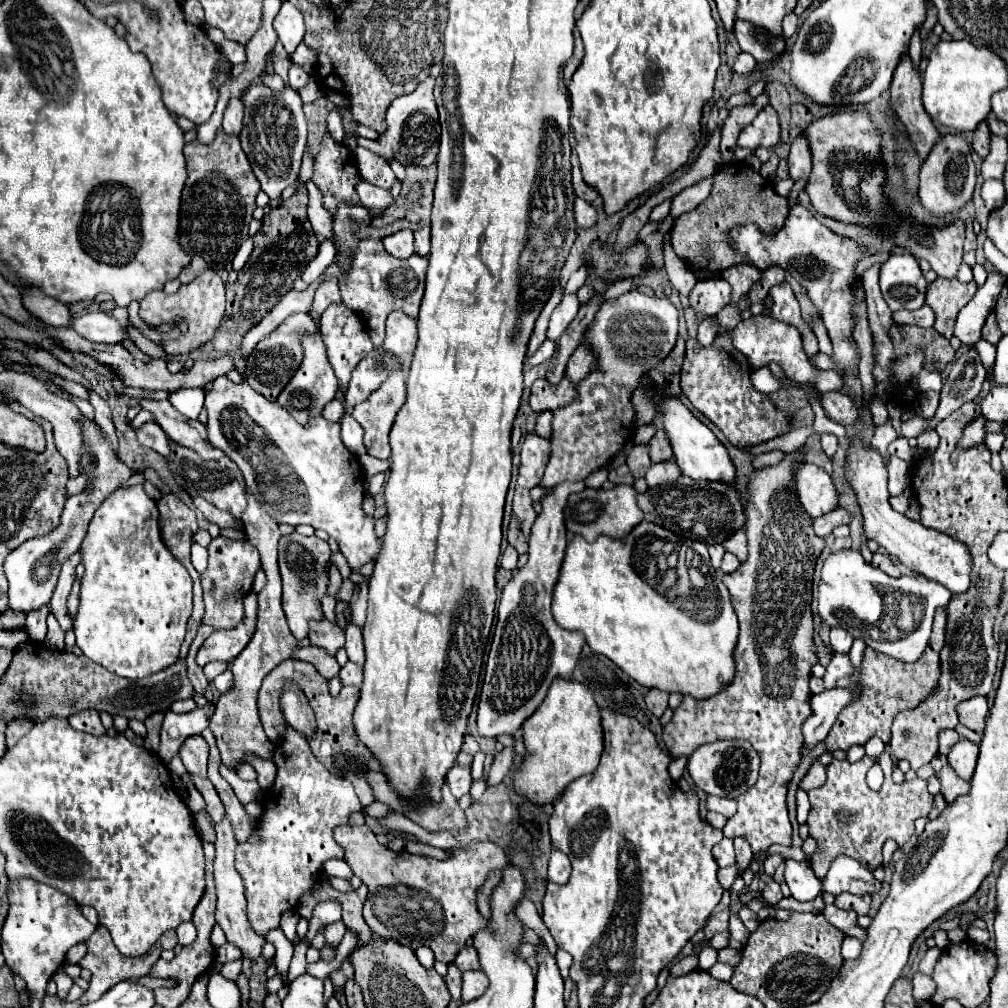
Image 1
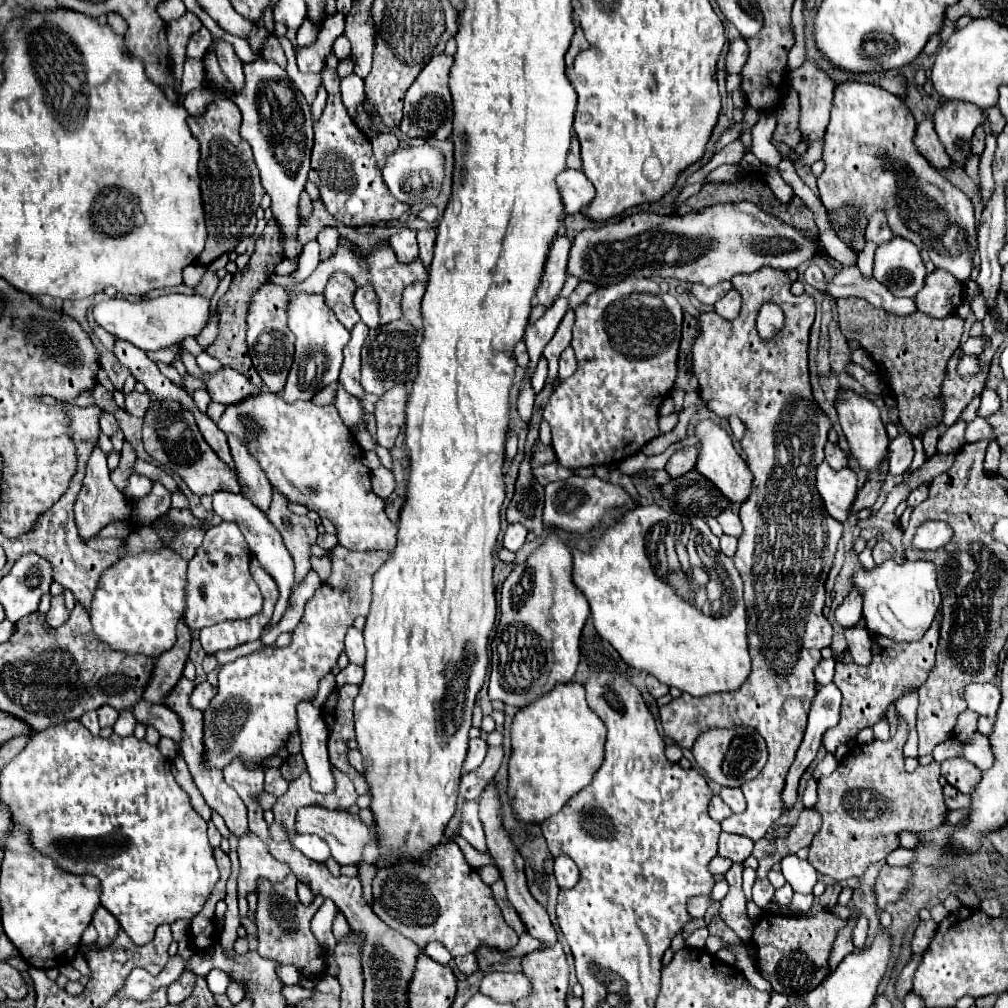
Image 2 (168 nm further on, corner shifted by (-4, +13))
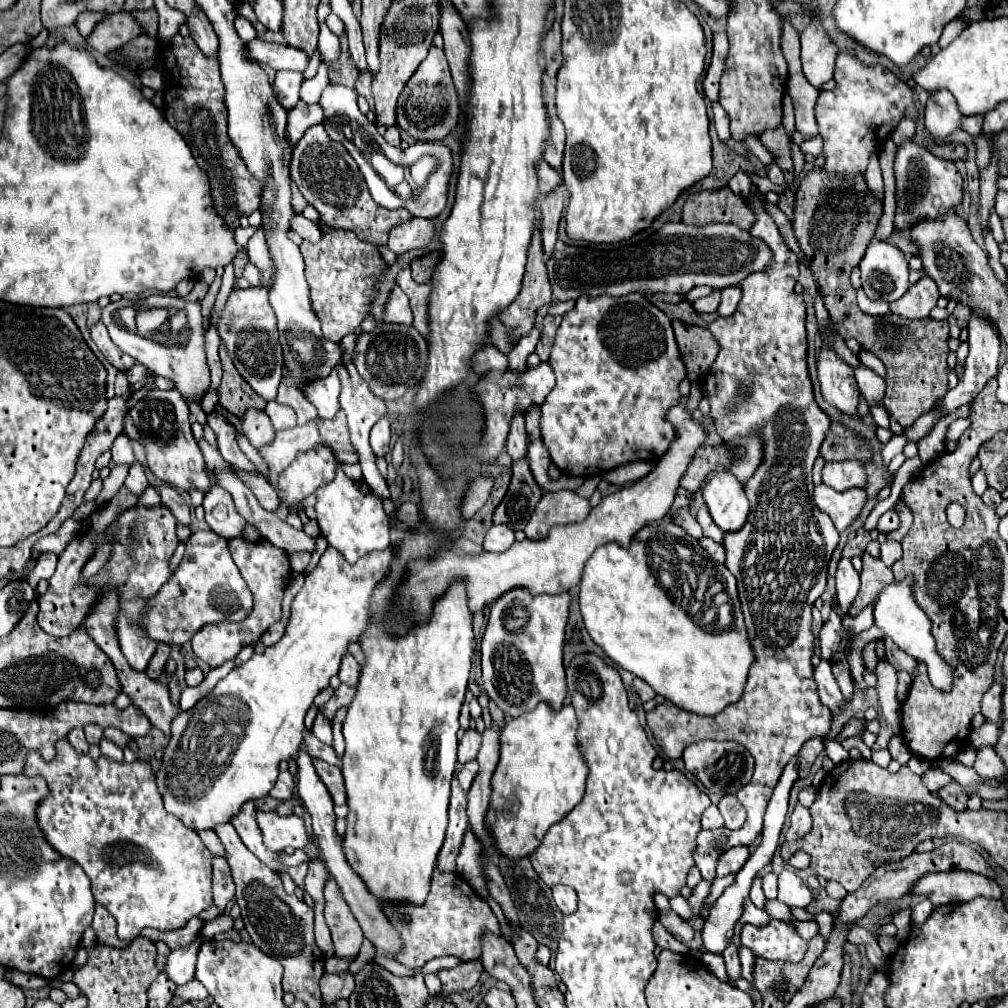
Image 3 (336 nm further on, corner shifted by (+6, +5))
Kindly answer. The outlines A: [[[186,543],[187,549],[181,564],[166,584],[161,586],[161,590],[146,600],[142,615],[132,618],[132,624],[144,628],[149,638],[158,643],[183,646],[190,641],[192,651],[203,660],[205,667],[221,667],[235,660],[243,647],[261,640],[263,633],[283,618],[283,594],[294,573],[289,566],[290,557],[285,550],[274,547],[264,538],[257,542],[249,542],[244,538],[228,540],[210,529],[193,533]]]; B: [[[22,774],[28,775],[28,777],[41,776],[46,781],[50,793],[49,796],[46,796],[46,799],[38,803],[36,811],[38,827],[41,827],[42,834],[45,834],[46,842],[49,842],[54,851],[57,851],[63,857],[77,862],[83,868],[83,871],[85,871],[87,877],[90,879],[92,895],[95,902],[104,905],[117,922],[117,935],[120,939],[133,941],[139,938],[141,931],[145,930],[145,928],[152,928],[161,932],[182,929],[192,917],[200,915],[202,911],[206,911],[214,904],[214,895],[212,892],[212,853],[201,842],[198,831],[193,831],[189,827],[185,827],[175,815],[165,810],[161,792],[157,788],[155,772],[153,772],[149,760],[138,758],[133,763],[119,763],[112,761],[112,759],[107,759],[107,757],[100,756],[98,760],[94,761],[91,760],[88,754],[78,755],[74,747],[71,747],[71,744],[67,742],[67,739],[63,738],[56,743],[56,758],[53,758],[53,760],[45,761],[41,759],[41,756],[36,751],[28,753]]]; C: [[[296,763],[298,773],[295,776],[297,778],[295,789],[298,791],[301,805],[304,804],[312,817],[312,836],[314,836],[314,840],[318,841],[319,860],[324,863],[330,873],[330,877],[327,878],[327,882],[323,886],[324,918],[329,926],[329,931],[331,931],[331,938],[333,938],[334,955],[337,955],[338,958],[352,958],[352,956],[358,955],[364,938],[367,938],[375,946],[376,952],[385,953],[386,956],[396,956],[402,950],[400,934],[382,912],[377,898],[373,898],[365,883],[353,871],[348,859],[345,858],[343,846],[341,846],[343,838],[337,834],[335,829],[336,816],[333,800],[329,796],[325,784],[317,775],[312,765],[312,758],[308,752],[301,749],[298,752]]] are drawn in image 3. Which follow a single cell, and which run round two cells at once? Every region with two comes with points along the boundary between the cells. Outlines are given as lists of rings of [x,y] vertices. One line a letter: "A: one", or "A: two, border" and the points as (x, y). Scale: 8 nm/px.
A: two, border (228, 540), (230, 557), (251, 594), (251, 610), (241, 620), (207, 622), (190, 641)
B: one
C: two, border (331, 875), (348, 906), (364, 937)

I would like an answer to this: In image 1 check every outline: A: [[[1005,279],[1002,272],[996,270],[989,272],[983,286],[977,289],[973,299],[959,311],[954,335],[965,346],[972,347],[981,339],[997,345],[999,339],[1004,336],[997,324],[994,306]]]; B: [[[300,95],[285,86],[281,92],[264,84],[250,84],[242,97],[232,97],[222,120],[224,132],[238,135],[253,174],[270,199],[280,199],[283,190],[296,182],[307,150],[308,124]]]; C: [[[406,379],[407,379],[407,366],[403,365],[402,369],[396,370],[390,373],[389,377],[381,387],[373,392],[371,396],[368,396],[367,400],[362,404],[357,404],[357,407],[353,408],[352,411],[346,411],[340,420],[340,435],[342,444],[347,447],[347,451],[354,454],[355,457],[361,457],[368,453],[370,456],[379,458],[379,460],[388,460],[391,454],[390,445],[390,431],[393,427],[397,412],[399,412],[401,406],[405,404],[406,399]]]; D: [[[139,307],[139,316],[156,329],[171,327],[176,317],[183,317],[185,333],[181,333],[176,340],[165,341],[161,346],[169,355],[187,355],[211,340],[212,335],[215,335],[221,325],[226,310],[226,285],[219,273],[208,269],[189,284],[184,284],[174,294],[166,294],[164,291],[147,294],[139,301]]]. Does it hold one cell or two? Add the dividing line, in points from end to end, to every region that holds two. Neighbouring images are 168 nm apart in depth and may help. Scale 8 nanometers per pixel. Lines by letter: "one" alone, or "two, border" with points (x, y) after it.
A: two, border (993, 311), (986, 316), (982, 324), (980, 330), (981, 338)
B: two, border (242, 97), (242, 126), (238, 135)
C: two, border (350, 411), (349, 413), (362, 428), (363, 444), (367, 452)
D: one

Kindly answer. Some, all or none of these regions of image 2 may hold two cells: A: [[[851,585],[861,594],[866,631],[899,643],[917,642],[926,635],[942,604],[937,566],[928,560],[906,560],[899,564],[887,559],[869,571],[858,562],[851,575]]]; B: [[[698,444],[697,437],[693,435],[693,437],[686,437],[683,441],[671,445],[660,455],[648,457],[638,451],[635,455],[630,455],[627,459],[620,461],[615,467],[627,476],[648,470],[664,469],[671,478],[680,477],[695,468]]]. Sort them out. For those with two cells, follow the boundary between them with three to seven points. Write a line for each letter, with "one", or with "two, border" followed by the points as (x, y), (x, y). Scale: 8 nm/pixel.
A: one
B: two, border (695, 447), (687, 445), (679, 448), (666, 461), (664, 468)

